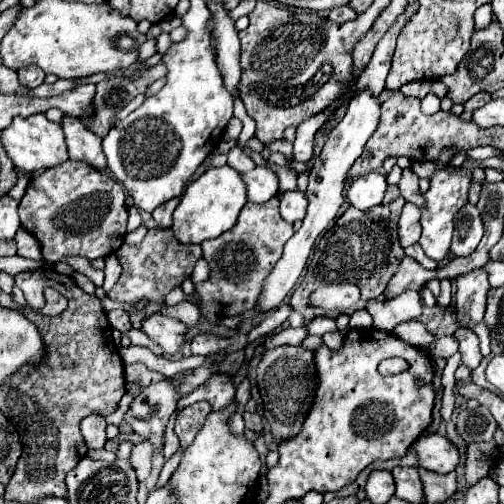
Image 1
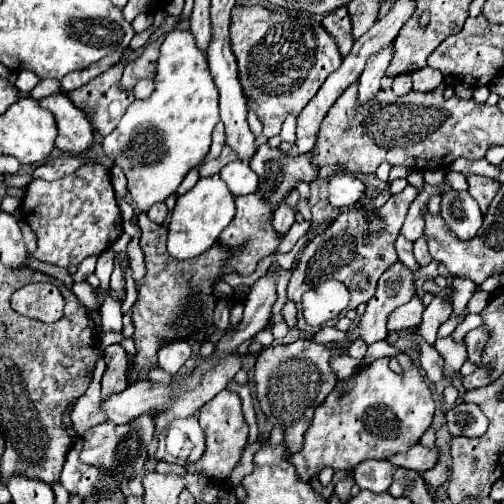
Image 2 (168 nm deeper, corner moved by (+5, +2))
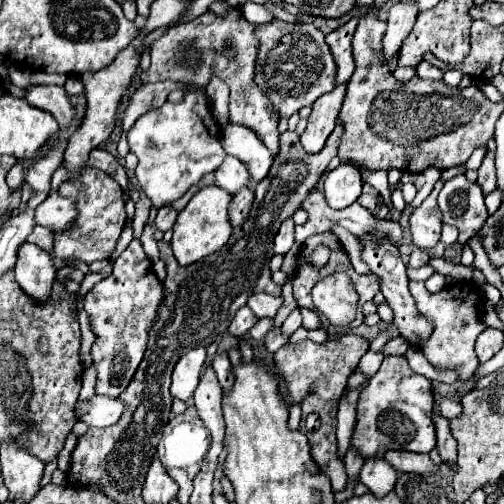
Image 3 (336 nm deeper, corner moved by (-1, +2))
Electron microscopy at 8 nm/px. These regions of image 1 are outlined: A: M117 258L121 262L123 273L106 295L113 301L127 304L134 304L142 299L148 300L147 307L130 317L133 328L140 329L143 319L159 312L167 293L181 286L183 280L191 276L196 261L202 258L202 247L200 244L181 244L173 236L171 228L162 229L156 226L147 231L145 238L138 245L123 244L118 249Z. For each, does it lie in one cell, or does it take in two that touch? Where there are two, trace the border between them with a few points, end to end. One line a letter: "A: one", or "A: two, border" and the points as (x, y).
A: one

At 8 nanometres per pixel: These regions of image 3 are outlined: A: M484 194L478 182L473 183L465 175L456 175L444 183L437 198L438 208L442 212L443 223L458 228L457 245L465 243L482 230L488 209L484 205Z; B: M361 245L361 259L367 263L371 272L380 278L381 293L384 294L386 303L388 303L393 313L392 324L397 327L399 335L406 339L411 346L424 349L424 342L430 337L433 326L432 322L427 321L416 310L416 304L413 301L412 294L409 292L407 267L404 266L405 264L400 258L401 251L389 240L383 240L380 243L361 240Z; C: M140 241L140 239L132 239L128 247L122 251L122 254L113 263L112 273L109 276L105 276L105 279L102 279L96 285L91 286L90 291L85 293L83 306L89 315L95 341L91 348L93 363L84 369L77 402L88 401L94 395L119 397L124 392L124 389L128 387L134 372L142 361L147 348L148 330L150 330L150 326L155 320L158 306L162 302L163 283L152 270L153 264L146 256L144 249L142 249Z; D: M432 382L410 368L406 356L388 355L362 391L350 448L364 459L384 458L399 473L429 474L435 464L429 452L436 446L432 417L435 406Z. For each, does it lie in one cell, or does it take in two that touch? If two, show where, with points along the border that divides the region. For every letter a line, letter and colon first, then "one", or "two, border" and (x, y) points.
A: one
B: one
C: two, border (93, 362), (96, 370), (94, 390), (97, 394)
D: two, border (428, 454), (425, 452), (391, 449), (383, 457)

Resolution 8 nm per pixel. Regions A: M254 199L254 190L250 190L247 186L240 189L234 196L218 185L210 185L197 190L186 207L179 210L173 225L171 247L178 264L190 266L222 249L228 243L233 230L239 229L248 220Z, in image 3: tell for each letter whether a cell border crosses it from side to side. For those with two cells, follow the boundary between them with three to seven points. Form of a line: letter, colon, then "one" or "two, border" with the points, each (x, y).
A: two, border (233, 196), (228, 205), (228, 213), (229, 221), (234, 228)

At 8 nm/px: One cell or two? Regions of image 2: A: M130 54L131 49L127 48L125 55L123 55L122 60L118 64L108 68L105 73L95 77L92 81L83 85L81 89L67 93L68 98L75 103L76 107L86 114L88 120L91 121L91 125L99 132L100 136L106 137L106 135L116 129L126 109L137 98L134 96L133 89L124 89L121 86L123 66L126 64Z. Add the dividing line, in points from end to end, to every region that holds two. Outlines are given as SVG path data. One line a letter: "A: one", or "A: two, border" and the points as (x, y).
A: one

